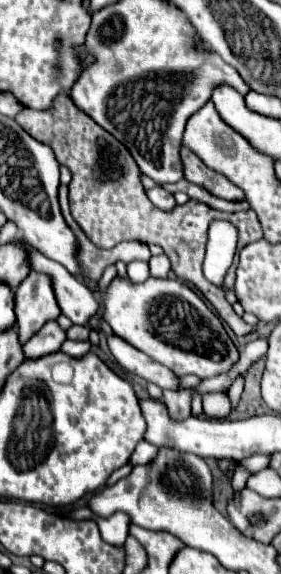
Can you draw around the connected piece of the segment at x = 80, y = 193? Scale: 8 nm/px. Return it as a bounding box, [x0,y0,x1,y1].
[16,93,262,337]

